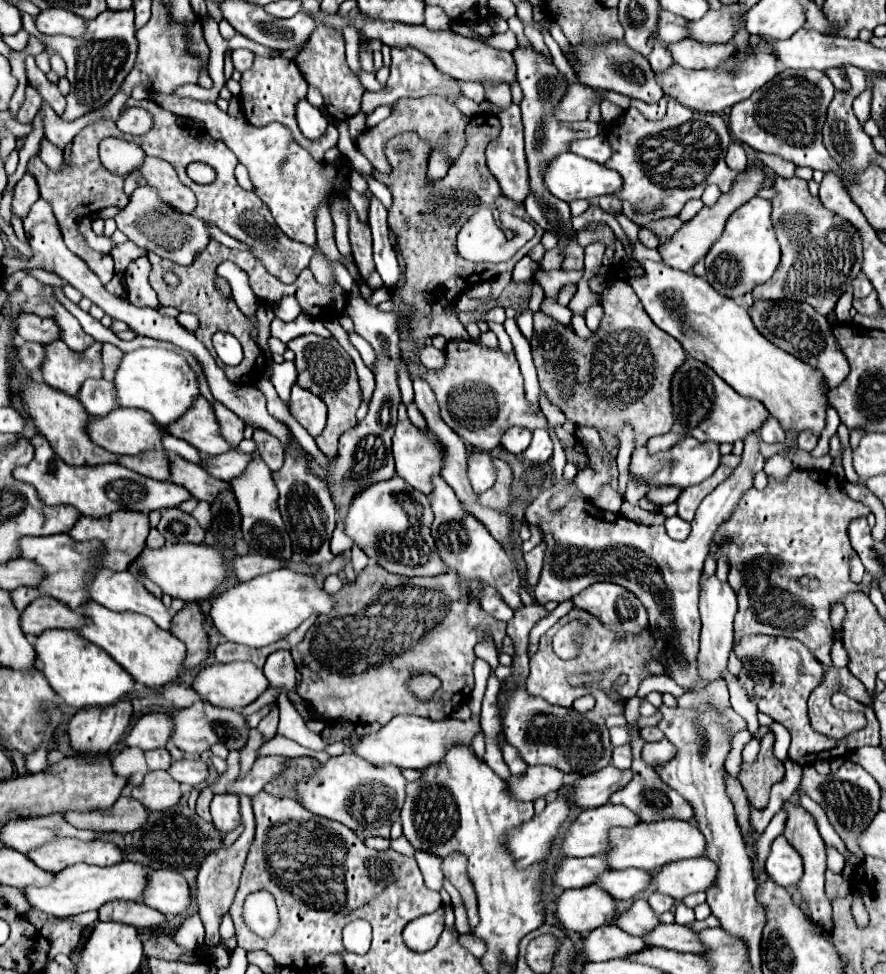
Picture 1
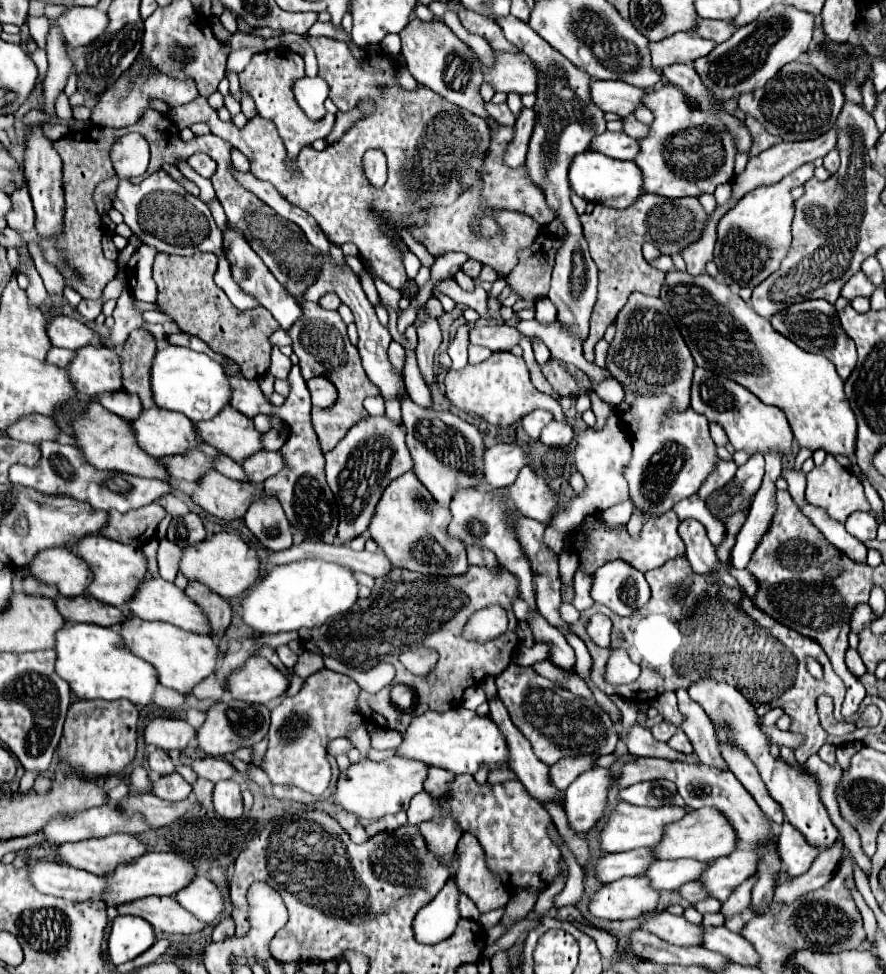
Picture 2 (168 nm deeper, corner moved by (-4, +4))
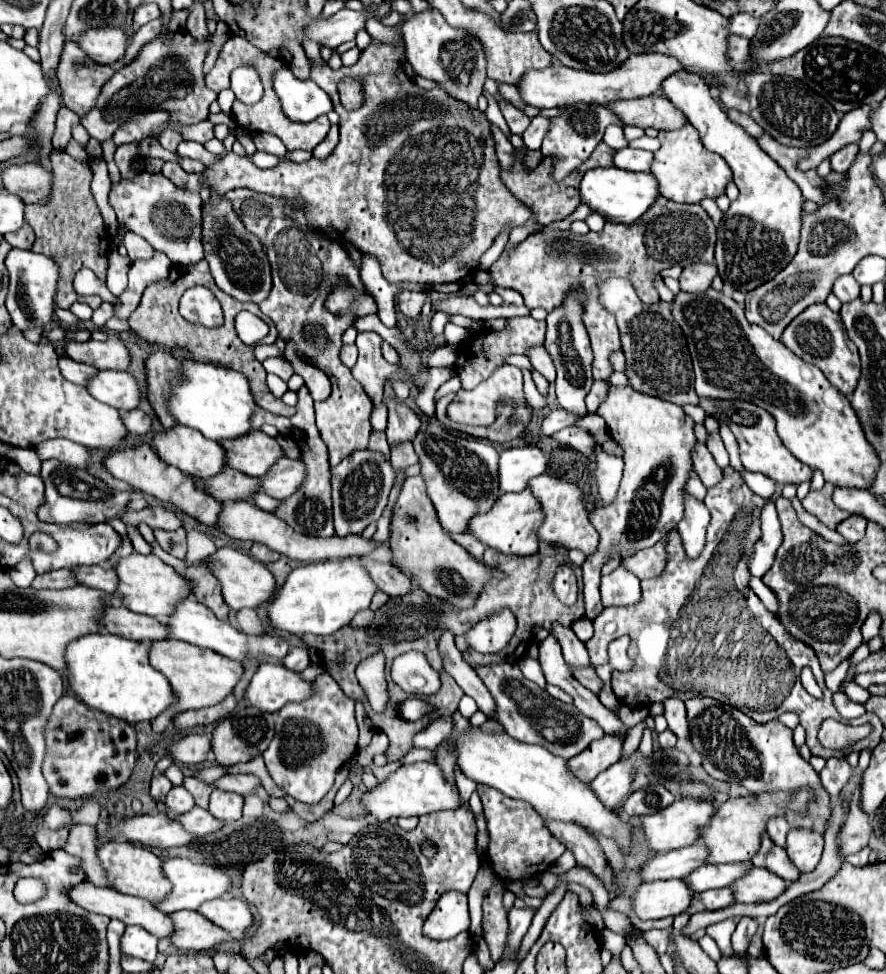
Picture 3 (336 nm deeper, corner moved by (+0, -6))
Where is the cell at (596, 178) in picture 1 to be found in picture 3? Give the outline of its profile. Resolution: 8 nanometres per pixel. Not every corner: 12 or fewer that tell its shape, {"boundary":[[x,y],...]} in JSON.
{"boundary":[[618,167],[584,173],[582,203],[608,221],[638,221],[656,177]]}

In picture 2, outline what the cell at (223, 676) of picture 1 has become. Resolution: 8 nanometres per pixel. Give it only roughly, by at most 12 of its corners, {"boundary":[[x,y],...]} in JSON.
{"boundary":[[256,655],[232,671],[226,689],[240,701],[272,703],[288,681]]}

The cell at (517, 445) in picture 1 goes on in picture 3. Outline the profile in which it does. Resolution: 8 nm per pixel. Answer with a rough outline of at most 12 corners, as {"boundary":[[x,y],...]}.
{"boundary":[[554,409],[544,417],[544,435],[554,435],[582,417],[566,409]]}

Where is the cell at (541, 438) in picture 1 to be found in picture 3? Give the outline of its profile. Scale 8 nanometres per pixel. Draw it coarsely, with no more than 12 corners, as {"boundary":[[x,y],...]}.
{"boundary":[[564,427],[552,435],[562,445],[590,457],[596,439],[580,427]]}

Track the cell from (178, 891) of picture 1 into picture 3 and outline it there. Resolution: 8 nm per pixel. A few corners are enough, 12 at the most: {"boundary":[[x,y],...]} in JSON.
{"boundary":[[214,899],[198,909],[218,927],[244,935],[254,917],[242,899]]}

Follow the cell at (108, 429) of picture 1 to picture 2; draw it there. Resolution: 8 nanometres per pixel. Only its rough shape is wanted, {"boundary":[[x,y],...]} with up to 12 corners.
{"boundary":[[160,407],[130,421],[138,447],[156,459],[198,443],[188,417]]}

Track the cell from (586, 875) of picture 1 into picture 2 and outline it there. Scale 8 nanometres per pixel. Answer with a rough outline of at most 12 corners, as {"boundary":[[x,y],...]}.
{"boundary":[[652,851],[602,855],[594,875],[612,883],[626,875],[640,875],[654,861]]}

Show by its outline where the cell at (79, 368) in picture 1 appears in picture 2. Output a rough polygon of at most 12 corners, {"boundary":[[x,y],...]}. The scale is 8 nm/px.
{"boundary":[[82,347],[66,367],[80,395],[120,391],[120,359]]}

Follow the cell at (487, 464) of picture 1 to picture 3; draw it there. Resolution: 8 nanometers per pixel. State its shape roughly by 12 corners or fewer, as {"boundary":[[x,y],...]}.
{"boundary":[[542,449],[500,453],[500,491],[520,493],[546,471]]}

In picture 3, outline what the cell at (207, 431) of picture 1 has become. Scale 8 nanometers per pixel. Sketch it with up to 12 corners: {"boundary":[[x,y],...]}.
{"boundary":[[262,431],[222,441],[228,465],[266,475],[280,457],[278,441]]}

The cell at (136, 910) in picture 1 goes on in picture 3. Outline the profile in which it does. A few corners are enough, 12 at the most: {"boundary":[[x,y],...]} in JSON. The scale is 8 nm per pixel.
{"boundary":[[198,911],[172,913],[170,943],[184,951],[210,951],[238,941]]}

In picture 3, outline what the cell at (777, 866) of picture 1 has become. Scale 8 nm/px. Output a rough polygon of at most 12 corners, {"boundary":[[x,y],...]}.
{"boundary":[[788,833],[786,853],[802,873],[818,865],[822,833]]}

